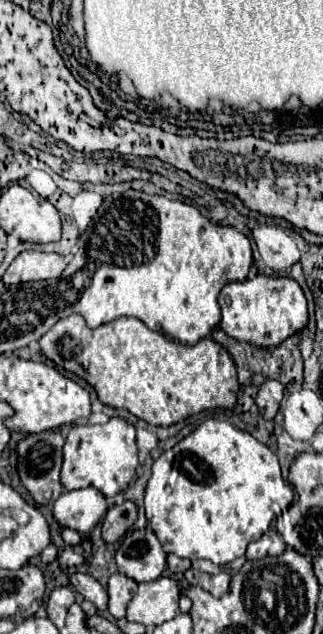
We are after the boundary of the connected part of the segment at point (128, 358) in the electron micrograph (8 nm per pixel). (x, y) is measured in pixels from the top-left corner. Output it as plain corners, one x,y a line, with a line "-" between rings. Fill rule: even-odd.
81,314
59,320
39,338
41,352
55,366
91,384
99,400
127,408
151,426
171,426
207,408
233,408
241,388
229,352
211,338
193,346
149,330
137,318
117,318
91,330

